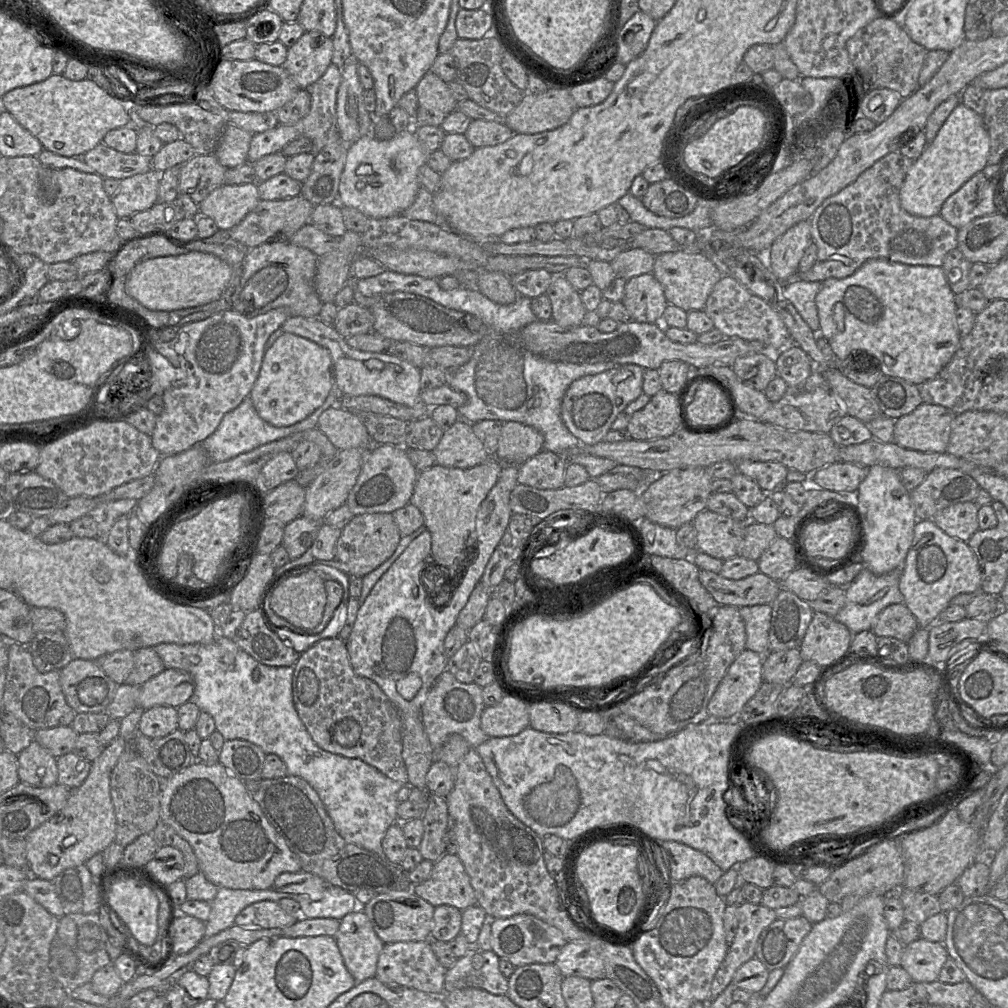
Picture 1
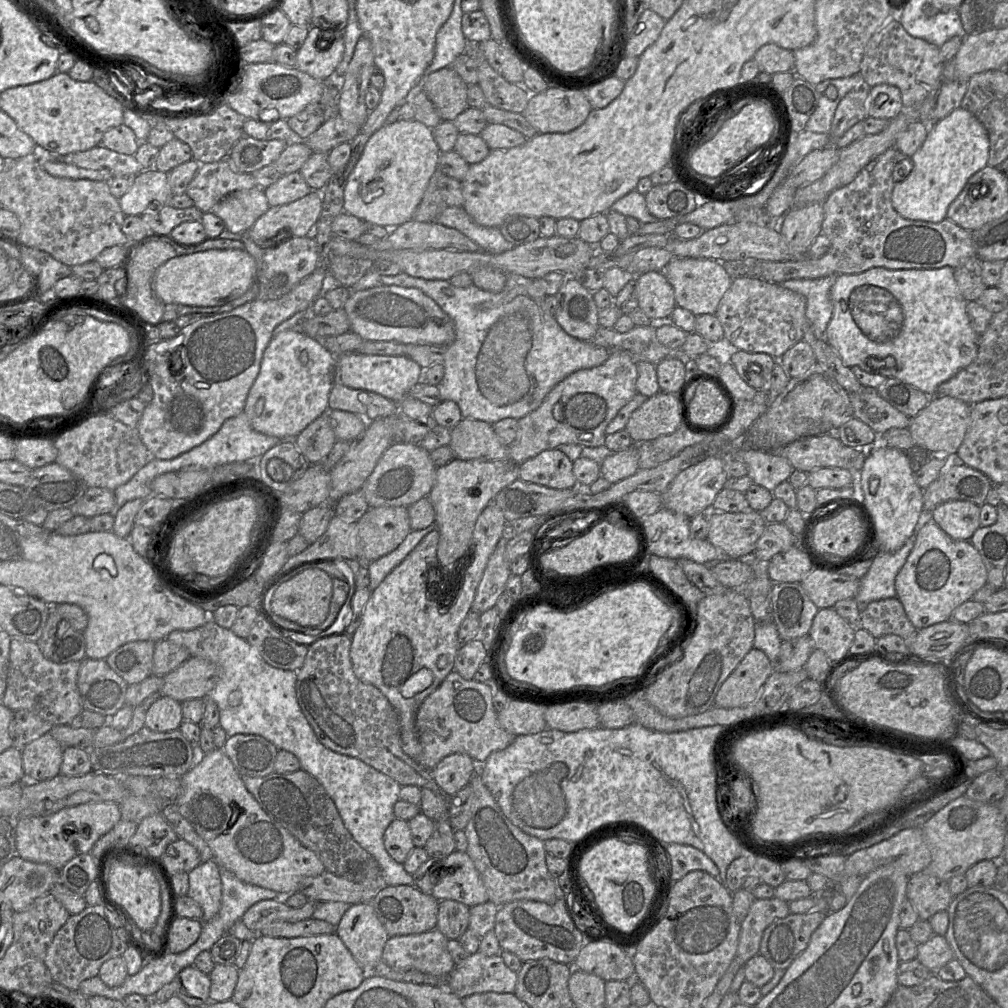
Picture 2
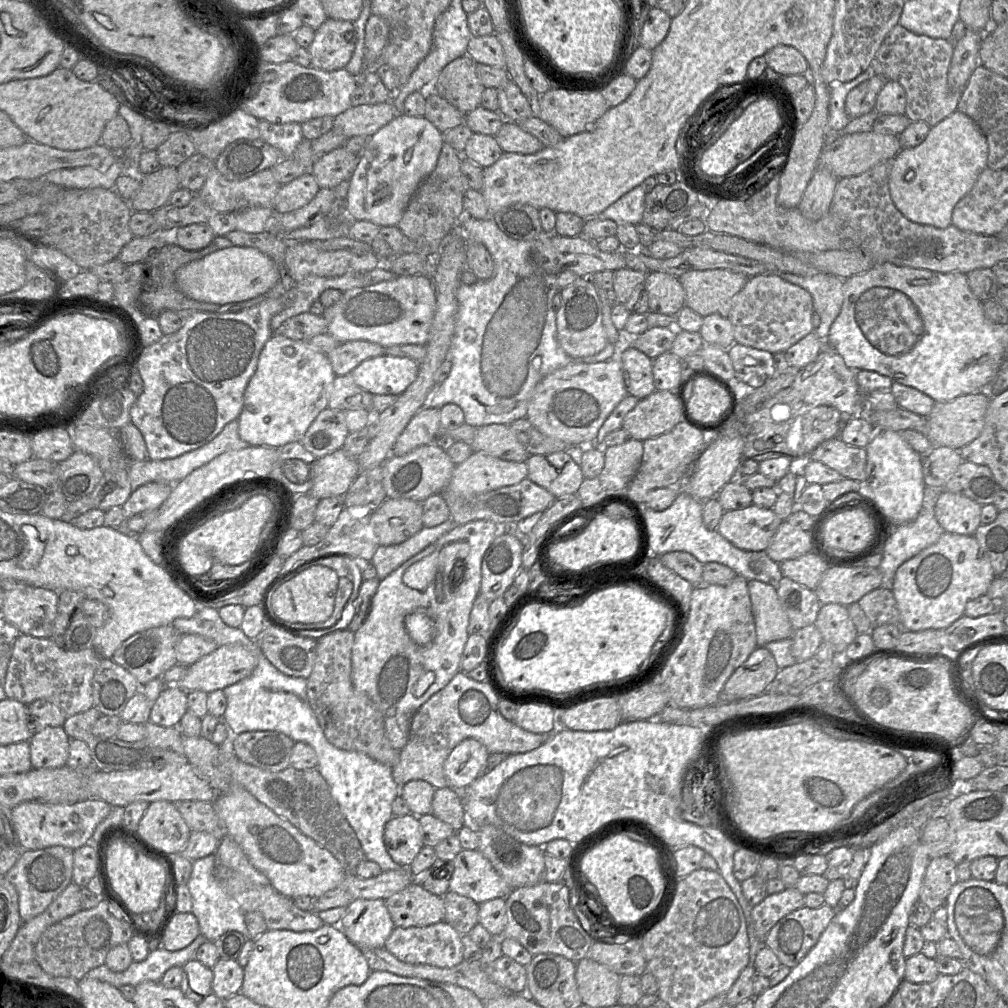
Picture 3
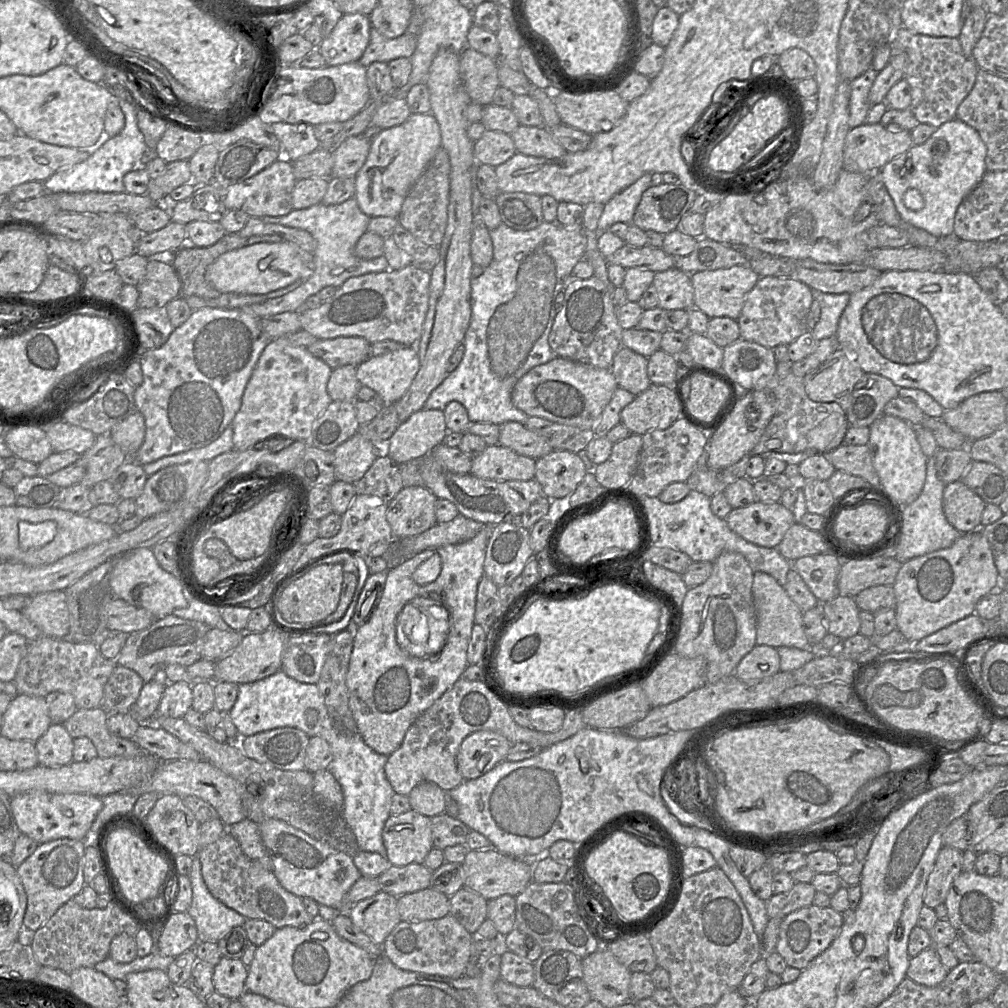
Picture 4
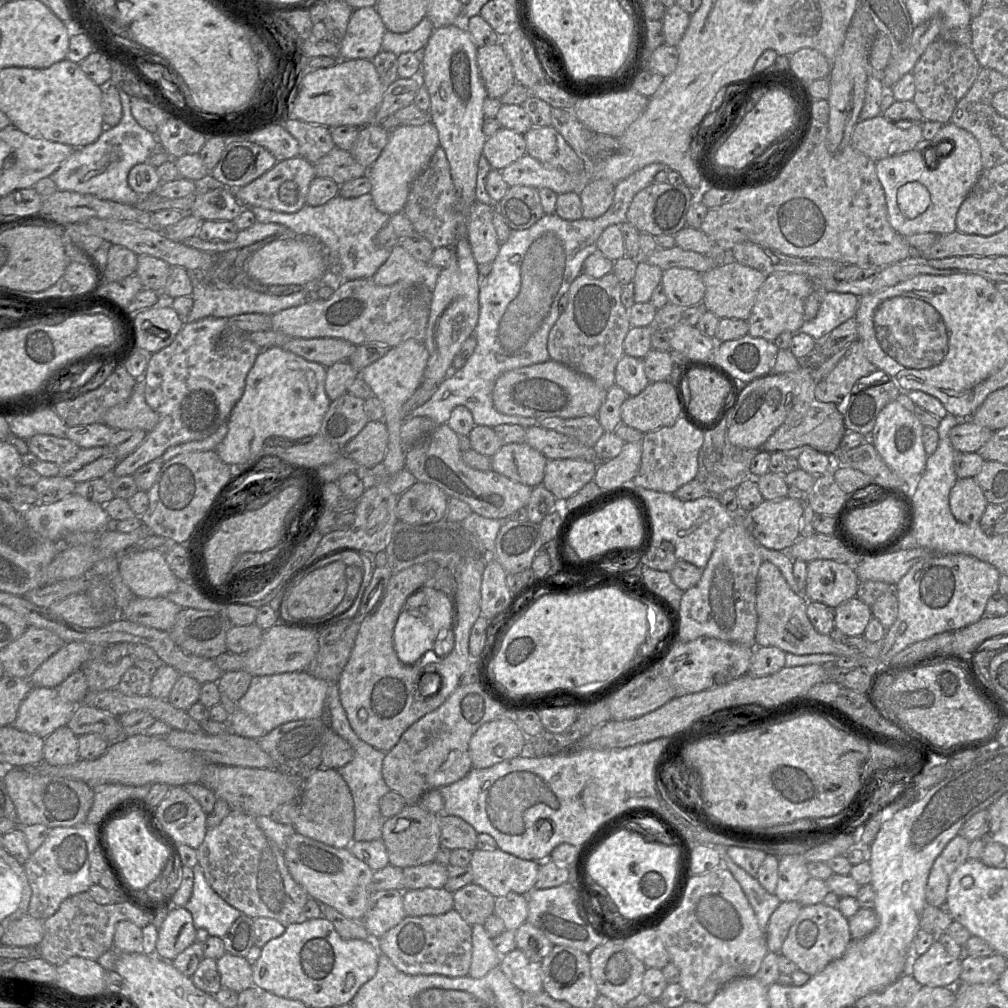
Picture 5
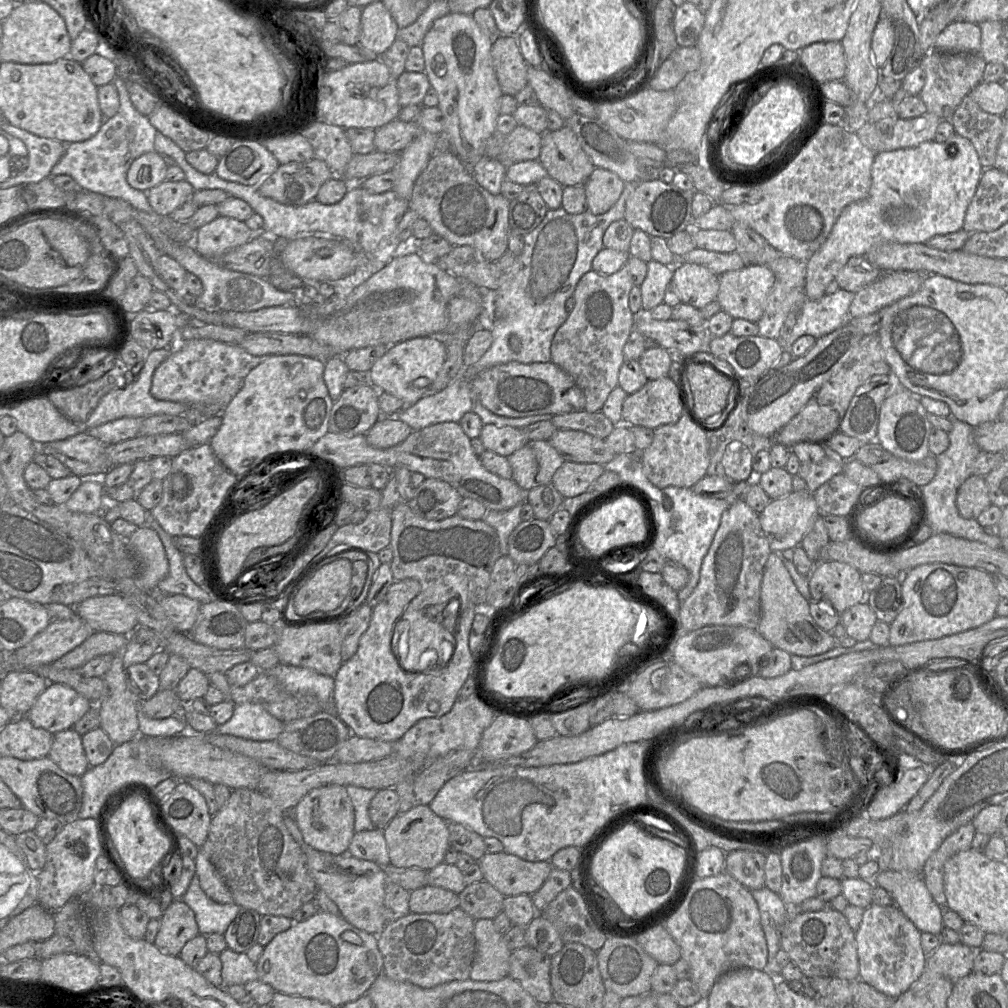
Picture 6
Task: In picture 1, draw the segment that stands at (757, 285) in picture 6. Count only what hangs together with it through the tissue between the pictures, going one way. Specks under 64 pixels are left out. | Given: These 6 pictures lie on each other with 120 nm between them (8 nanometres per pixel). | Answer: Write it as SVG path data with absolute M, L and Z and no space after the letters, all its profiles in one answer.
M684 251L656 255L652 274L662 285L668 304L686 312L703 310L715 284L723 276L702 252Z

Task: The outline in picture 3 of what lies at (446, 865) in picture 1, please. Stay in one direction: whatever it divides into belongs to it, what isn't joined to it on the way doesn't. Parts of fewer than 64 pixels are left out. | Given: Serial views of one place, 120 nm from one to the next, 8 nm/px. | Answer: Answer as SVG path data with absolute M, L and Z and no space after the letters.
M462 850L453 860L449 891L468 897L477 904L495 898L506 898L512 891L478 850Z

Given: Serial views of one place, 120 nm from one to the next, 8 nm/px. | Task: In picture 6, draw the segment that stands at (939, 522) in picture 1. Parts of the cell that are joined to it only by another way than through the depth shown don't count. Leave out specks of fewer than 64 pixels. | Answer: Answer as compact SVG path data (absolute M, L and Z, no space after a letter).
M972 474L957 491L956 505L964 518L977 519L991 504L985 476Z

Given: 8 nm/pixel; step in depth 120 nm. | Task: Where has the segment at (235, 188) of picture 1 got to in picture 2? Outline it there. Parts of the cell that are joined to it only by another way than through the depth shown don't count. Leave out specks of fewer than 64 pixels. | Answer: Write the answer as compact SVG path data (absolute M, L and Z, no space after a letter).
M256 186L228 194L210 212L224 221L226 230L241 233L247 232L269 208L264 189Z

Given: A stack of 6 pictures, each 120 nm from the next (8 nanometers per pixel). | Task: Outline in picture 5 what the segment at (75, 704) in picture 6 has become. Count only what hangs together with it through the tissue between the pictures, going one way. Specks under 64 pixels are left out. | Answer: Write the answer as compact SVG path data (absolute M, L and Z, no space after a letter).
M33 687L22 701L17 718L13 725L24 732L37 735L43 739L52 734L60 727L67 726L76 705L63 699L57 688Z

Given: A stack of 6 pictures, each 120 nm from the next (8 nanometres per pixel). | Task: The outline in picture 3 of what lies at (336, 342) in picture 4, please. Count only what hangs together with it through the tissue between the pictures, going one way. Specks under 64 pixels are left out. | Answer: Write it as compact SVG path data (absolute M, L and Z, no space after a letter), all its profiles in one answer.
M351 340L339 343L326 355L337 375L345 375L364 360L385 354L385 348L368 340Z

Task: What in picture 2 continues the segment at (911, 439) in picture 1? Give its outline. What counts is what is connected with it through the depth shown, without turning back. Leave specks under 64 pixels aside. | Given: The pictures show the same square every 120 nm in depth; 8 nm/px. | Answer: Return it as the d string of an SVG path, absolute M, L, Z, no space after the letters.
M949 396L933 397L924 409L911 418L908 429L915 445L921 446L935 454L955 457L967 433L970 413L971 405L962 400Z

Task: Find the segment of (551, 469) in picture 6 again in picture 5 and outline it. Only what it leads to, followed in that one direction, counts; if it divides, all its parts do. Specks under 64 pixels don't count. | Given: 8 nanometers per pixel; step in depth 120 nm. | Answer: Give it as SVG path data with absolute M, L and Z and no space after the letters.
M522 442L504 444L491 461L493 471L534 488L543 482L548 459Z

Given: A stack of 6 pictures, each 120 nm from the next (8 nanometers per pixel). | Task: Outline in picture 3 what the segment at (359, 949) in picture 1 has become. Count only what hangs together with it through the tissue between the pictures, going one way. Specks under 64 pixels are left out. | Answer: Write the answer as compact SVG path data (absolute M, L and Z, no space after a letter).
M354 900L338 924L359 949L383 948L395 928L385 900Z

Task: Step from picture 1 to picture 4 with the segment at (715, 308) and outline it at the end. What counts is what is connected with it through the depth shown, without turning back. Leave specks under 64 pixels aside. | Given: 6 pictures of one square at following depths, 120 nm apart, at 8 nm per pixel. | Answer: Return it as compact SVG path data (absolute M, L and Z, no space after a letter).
M760 277L747 294L737 321L740 338L773 349L780 344L789 345L807 331L807 315L813 302L812 289L790 277Z

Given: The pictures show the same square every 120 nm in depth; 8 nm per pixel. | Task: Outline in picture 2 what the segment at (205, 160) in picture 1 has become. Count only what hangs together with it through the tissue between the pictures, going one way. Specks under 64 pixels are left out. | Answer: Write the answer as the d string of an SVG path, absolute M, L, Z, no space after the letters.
M226 157L217 162L200 164L186 194L194 201L194 206L206 213L228 194L256 186L251 173L233 171Z

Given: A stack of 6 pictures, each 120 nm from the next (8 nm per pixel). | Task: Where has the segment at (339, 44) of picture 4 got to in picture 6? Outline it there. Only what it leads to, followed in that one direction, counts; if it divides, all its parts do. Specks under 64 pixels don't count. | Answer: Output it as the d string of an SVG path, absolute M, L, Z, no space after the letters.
M382 1L362 7L359 43L380 55L395 41L399 27Z

